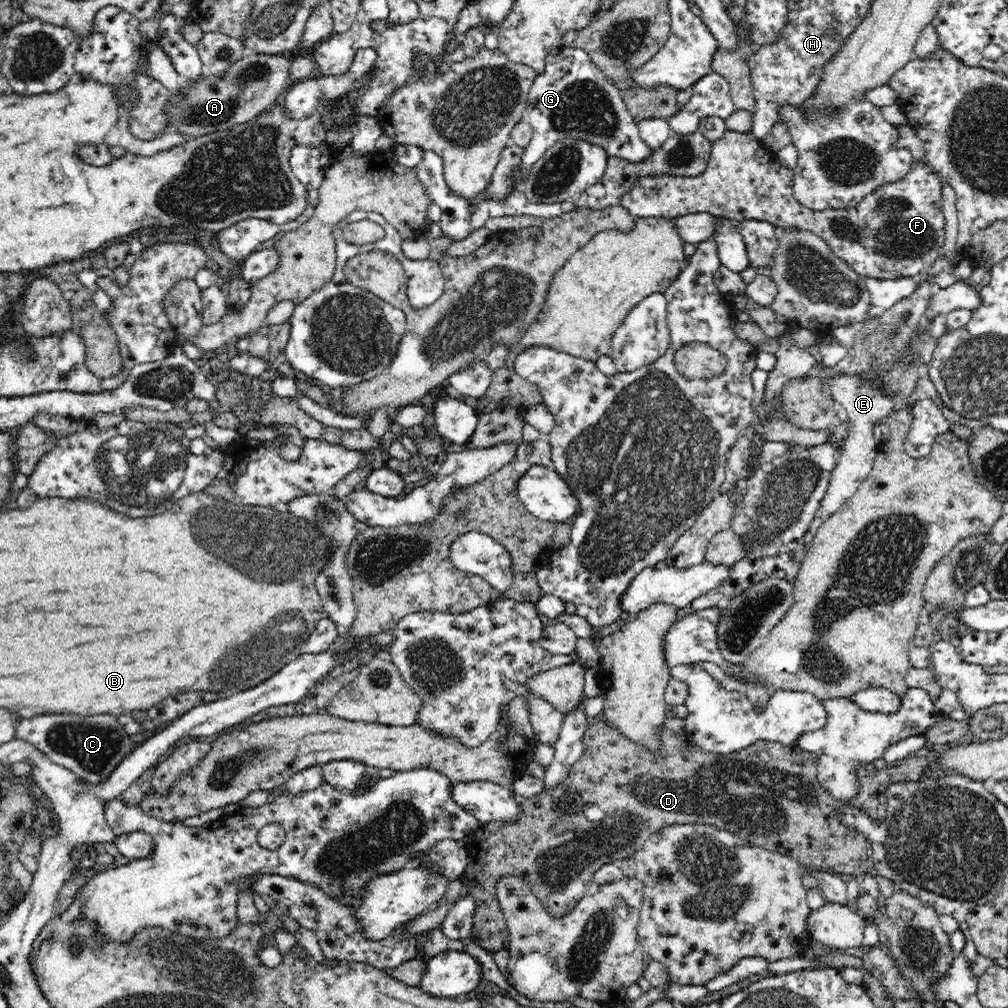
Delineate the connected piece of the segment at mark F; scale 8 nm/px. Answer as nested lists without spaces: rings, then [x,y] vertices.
[[[726,129],[723,137],[711,144],[711,153],[706,170],[695,177],[674,175],[640,175],[631,187],[619,198],[619,204],[633,217],[664,217],[675,219],[694,213],[710,213],[735,222],[740,220],[763,220],[778,228],[805,228],[817,234],[832,252],[848,262],[854,272],[873,280],[898,280],[921,276],[940,255],[944,246],[945,216],[943,213],[942,177],[930,166],[913,162],[902,179],[886,182],[862,199],[856,207],[827,207],[814,210],[802,206],[793,195],[793,170],[782,167],[776,161],[776,150],[767,146],[764,140],[754,138],[749,132]]]

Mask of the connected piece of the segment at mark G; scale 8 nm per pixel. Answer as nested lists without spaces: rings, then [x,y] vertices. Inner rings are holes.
[[[563,44],[551,50],[545,58],[545,72],[537,75],[530,88],[522,118],[532,127],[532,138],[521,156],[521,173],[514,176],[514,179],[522,177],[522,182],[528,178],[530,166],[562,138],[588,139],[594,146],[602,147],[609,157],[620,157],[634,164],[652,158],[652,149],[641,139],[639,126],[625,105],[623,91],[582,49]]]

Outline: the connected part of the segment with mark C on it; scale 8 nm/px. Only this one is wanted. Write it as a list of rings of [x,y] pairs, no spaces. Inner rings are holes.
[[[46,713],[19,719],[16,724],[16,739],[33,744],[46,753],[50,760],[92,784],[106,782],[106,778],[118,764],[134,750],[130,735],[122,729],[117,716],[110,713],[85,717],[80,714]]]

